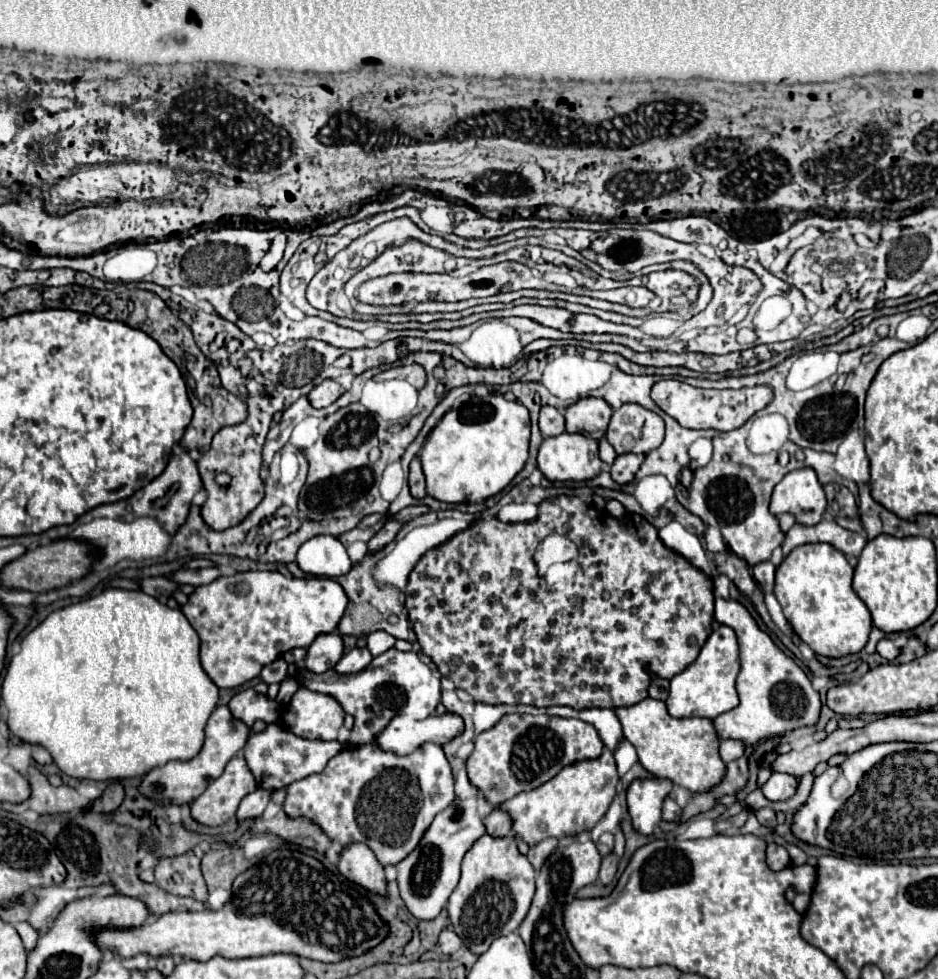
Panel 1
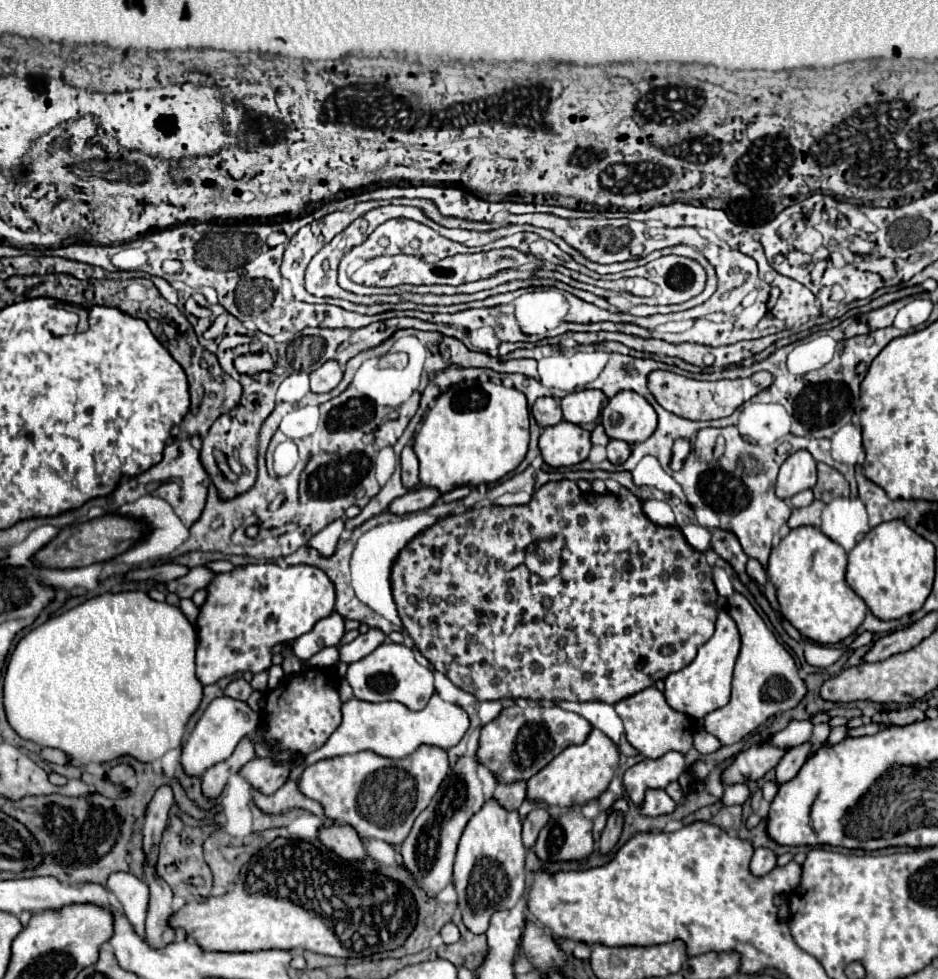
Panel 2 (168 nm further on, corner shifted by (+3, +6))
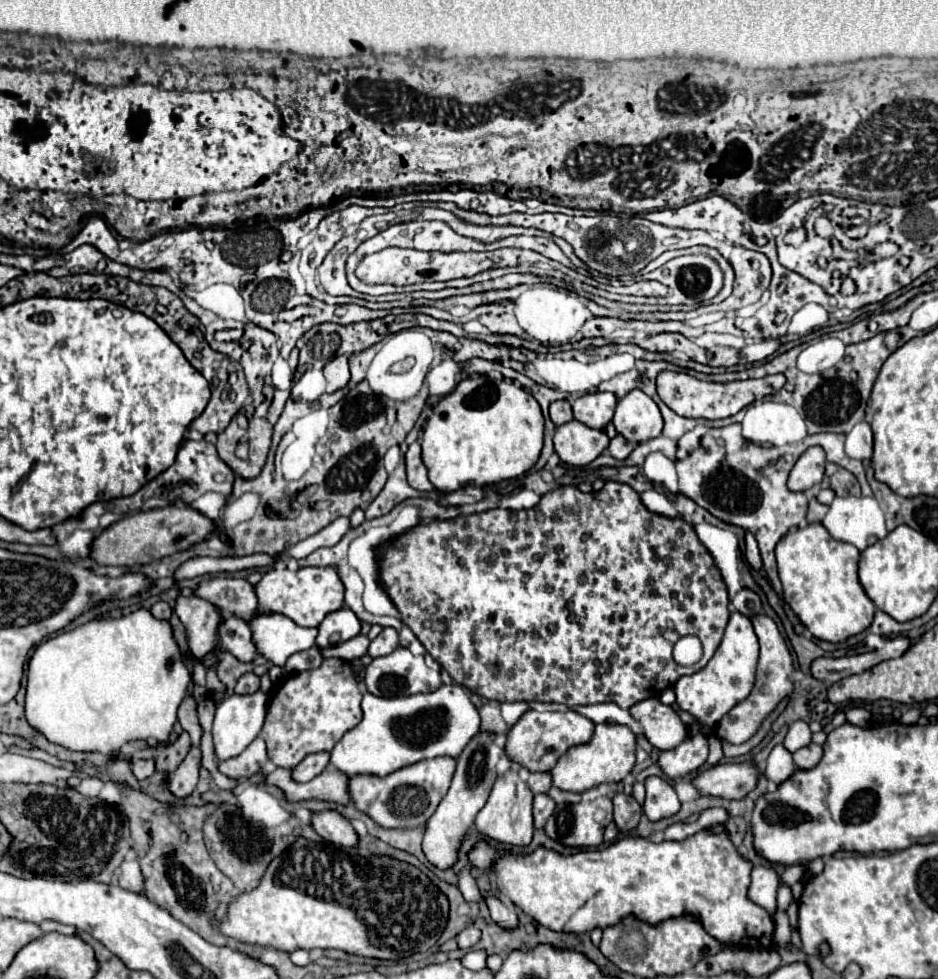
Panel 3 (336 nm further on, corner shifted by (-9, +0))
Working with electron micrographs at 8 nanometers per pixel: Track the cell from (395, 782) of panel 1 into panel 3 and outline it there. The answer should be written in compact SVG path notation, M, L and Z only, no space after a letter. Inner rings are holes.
M442 756L442 758L416 762L384 778L374 778L374 776L350 778L350 794L352 794L350 802L384 828L420 826L434 814L436 806L446 796L454 770L456 770L456 760Z

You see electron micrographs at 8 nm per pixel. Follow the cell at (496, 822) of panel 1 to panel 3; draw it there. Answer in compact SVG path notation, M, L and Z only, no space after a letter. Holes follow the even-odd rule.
M532 772L528 778L528 786L534 794L548 792L552 786L552 774L550 772Z

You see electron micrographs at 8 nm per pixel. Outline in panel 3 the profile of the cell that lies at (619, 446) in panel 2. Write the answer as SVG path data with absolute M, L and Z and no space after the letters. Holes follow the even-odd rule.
M616 434L616 436L610 440L610 446L608 446L608 452L610 452L616 460L628 458L632 450L634 450L634 444L628 442L622 434Z

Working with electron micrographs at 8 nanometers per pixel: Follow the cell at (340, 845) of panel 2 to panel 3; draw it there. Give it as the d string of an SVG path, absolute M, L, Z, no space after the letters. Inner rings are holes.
M322 810L312 814L312 828L328 842L352 848L358 844L358 834L350 822L334 810Z

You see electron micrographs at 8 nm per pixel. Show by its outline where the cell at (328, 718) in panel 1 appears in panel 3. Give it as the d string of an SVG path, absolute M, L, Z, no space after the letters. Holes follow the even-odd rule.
M326 658L322 666L284 678L268 704L266 722L260 736L266 742L268 758L282 768L298 766L308 754L332 750L338 738L362 720L362 692L358 688L352 662Z

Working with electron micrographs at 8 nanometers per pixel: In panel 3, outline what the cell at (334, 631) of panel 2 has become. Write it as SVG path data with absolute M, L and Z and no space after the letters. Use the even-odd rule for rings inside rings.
M340 608L336 612L330 612L322 624L318 626L318 638L316 644L320 648L332 646L332 644L340 644L344 640L350 640L354 636L360 634L360 620L356 618L356 614L348 608Z

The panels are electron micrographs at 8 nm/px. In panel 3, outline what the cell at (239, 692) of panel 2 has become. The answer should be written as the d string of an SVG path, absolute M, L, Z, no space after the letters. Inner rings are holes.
M246 672L240 676L234 692L236 694L254 694L260 688L260 678L254 672Z

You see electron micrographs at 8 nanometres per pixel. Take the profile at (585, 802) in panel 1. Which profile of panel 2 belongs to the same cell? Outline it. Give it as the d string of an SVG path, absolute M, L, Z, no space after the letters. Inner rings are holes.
M592 730L584 744L566 748L546 768L542 768L542 772L538 772L528 780L526 800L534 804L546 802L548 806L560 806L560 808L584 806L592 800L598 800L598 796L608 788L610 780L616 774L618 758L620 758L620 752L612 744L612 740L604 732Z

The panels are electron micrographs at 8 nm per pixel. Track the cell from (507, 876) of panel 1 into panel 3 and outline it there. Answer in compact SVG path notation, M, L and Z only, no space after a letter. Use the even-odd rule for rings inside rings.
M514 770L504 772L502 776L496 778L486 806L476 816L478 832L482 832L490 838L496 838L498 842L506 842L506 844L512 844L512 846L526 846L532 840L532 832L534 832L532 798L534 798L532 790L528 788L526 782L520 780L518 772L514 772Z

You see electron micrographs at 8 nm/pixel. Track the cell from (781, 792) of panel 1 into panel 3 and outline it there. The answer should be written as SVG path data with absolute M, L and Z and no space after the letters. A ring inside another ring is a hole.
M810 742L808 746L794 752L794 762L802 770L814 768L820 762L820 758L822 758L822 746L816 744L816 742Z

